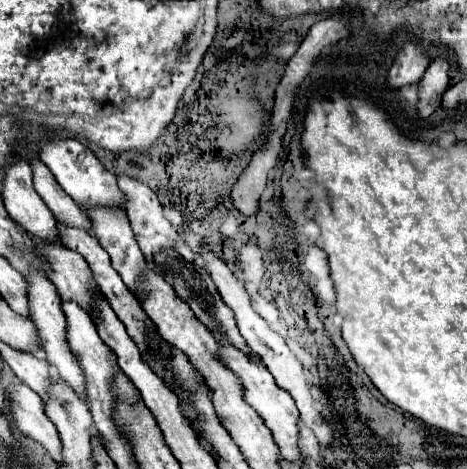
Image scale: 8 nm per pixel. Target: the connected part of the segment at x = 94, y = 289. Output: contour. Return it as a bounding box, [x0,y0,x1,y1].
[37,242,99,312]

